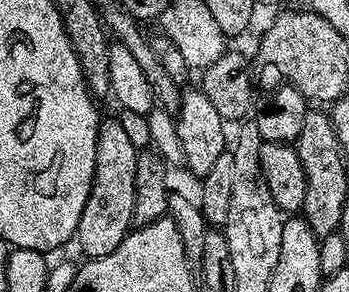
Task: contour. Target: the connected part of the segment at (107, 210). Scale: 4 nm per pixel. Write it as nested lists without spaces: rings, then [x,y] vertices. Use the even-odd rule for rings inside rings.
[[[119,119],[104,120],[100,124],[95,178],[91,184],[91,194],[85,203],[85,211],[81,213],[77,234],[77,242],[83,248],[84,258],[109,255],[117,251],[117,247],[127,238],[134,219],[138,157],[139,153]]]

